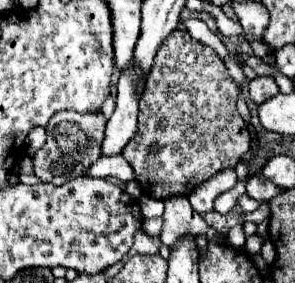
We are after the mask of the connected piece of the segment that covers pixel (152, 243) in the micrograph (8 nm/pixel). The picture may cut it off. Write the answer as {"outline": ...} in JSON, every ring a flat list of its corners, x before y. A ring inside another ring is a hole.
{"outline":[[138,231,138,237,134,237,134,245,130,249,130,257,132,255,158,255,162,247,160,237,150,237,144,231]]}

